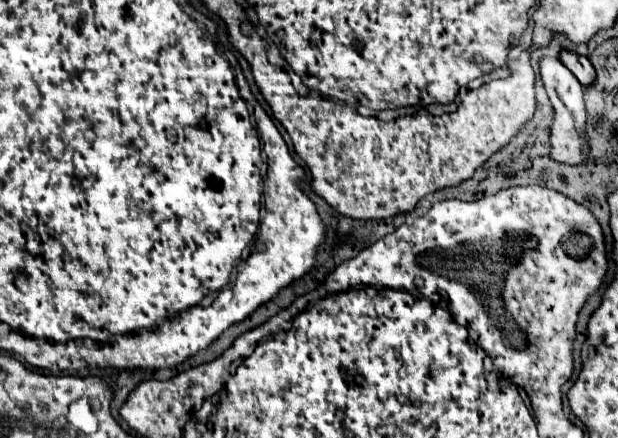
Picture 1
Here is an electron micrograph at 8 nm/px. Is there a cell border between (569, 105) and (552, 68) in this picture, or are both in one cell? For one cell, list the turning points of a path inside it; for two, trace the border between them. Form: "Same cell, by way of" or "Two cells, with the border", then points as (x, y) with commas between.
Same cell, by way of (565, 98), (563, 84)

